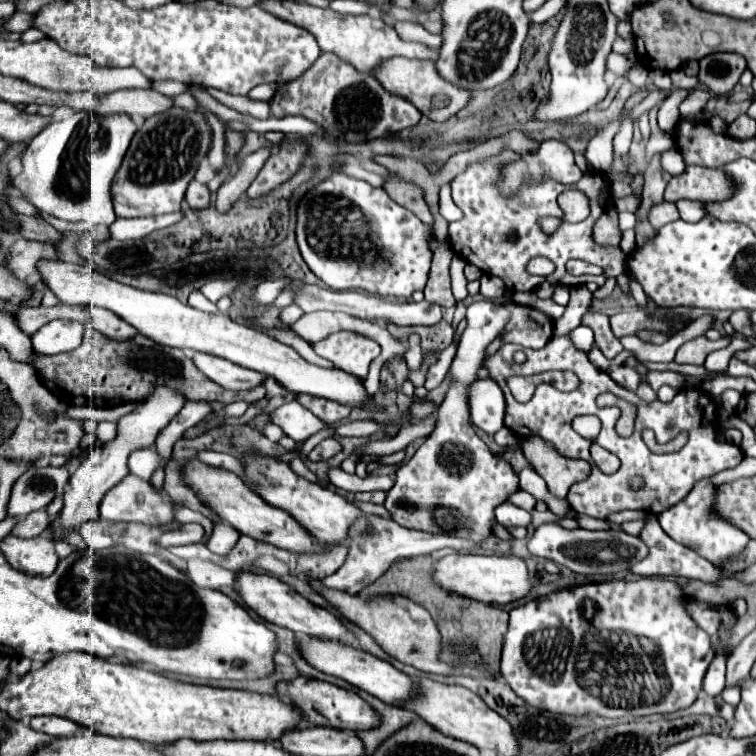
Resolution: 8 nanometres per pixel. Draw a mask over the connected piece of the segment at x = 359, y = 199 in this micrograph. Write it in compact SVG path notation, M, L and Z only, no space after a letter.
M332 173L328 175L324 181L316 183L300 201L298 201L298 209L296 209L296 241L298 241L298 247L300 247L300 253L306 261L306 265L310 267L310 271L320 279L324 281L330 289L338 289L338 291L344 291L344 289L360 289L360 291L368 291L368 293L376 293L376 295L390 295L390 297L404 297L408 299L414 291L422 291L424 285L426 285L426 279L428 279L428 271L430 271L430 259L432 259L432 251L428 249L428 227L412 213L408 211L406 207L398 205L394 199L390 199L390 195L384 191L384 189L378 189L378 187L372 187L370 183L366 181L360 181L360 179L352 179L348 175L342 175L342 173Z

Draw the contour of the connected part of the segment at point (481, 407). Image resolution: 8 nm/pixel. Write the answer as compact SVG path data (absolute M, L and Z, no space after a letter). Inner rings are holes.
M478 379L470 389L470 419L482 431L494 435L504 427L506 399L494 379Z

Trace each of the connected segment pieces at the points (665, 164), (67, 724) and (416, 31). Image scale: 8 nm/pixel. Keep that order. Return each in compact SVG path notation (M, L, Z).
M672 148L668 151L662 152L661 154L661 165L664 171L675 176L682 173L685 168L685 162L680 151Z
M32 717L30 727L34 731L42 731L56 737L70 737L78 729L74 721L68 721L64 717Z
M398 21L394 27L396 27L396 31L400 33L400 37L404 37L404 39L420 41L420 43L424 43L424 45L428 45L428 47L436 47L436 49L440 49L440 45L442 45L442 35L434 35L434 33L426 31L424 25L420 25L420 23Z

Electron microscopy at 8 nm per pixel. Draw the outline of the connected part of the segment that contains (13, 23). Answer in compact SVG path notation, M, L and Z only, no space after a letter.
M14 13L8 23L4 23L4 29L28 29L30 27L30 13Z

